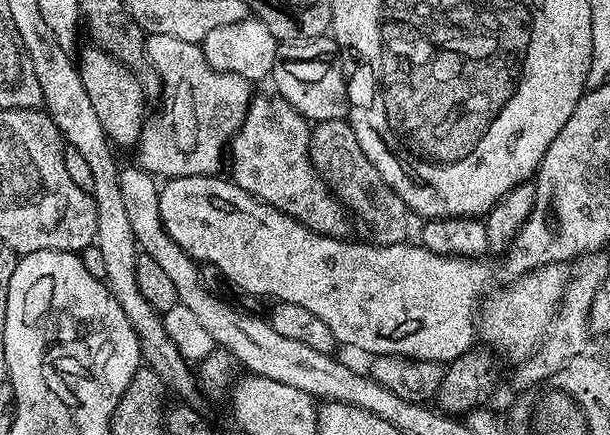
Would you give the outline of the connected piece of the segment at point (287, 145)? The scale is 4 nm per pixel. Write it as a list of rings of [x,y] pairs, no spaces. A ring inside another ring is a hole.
[[[253,96],[246,119],[230,142],[231,180],[270,207],[298,219],[312,232],[347,238],[349,214],[321,179],[308,154],[308,144],[312,138],[310,122],[290,107],[286,99],[271,96]]]

